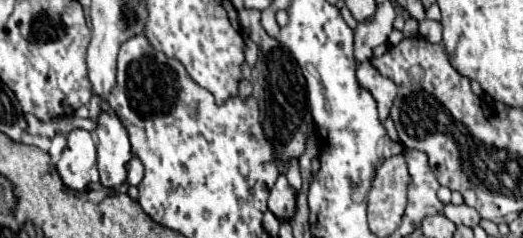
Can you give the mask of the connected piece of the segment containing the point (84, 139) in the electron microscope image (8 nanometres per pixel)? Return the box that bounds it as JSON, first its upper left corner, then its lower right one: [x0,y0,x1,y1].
[57,129,97,193]

